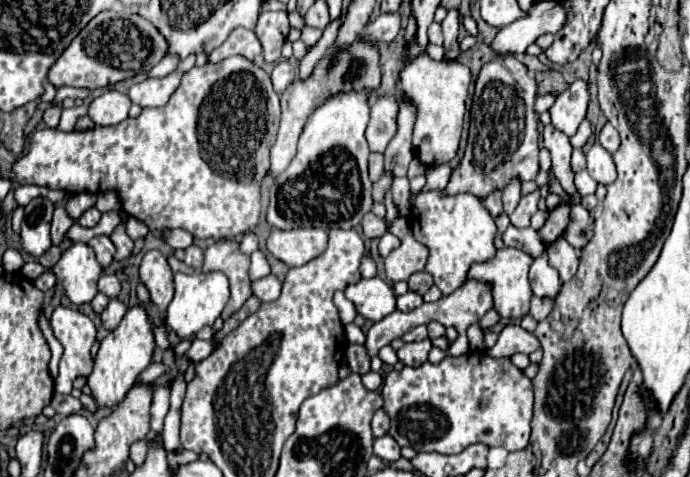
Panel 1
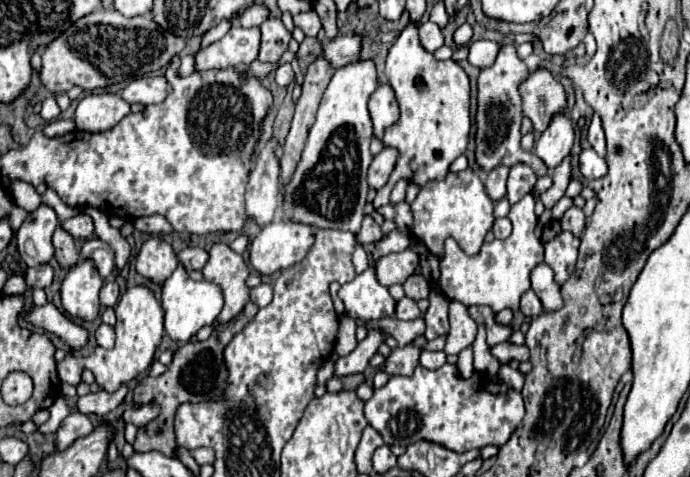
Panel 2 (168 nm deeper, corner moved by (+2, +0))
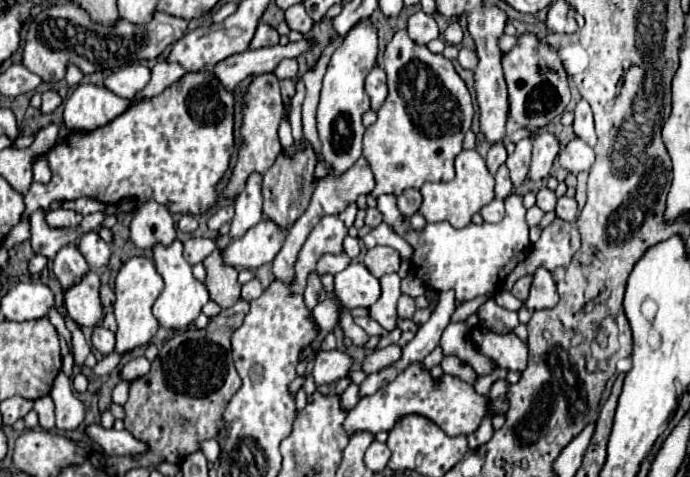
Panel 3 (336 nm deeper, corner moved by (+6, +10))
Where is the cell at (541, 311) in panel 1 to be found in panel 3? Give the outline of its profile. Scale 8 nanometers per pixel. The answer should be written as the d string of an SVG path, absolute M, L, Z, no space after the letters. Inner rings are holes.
M525 276L525 278L519 278L511 290L511 294L515 298L519 298L521 302L525 302L529 298L529 288L531 288L531 276Z

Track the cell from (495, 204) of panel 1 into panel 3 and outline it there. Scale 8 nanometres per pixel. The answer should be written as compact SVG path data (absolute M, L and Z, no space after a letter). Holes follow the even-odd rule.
M493 144L491 150L487 152L487 158L485 158L485 160L487 160L489 172L495 174L495 172L499 170L499 166L505 164L505 160L507 160L507 150L505 150L505 146L503 146L503 144Z

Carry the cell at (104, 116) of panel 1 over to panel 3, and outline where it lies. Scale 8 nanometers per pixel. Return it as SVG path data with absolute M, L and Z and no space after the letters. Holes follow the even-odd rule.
M81 84L65 104L65 126L69 130L95 130L105 126L129 108L131 100L121 98L105 86Z

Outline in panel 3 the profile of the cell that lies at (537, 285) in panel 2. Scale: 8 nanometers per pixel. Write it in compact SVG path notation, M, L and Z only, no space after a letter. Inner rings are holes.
M539 268L533 274L533 284L529 298L525 302L525 308L529 310L541 310L541 308L553 308L559 302L559 294L555 288L555 280L549 270Z

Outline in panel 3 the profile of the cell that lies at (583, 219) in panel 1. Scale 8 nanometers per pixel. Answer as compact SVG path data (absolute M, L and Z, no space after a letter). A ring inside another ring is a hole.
M561 196L561 198L557 200L557 208L555 208L555 212L557 212L557 218L567 220L567 222L575 222L577 216L579 216L579 208L577 208L575 198Z

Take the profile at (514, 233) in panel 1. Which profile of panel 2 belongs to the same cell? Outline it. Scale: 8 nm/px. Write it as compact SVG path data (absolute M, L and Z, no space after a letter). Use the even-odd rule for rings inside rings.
M497 218L495 224L493 224L493 234L495 234L495 238L505 240L505 238L509 236L509 232L511 232L511 222L509 222L507 218Z

